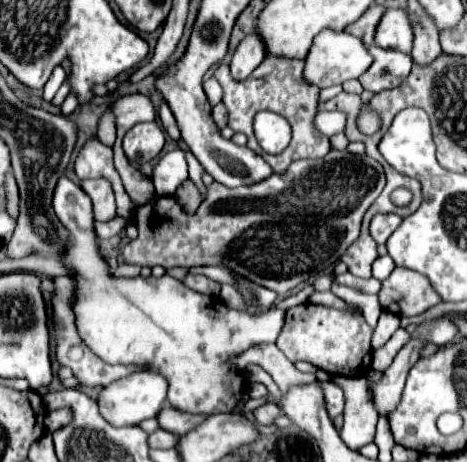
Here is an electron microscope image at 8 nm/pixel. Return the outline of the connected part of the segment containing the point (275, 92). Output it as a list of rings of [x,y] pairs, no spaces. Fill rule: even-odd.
[[[265,57],[265,61],[245,81],[231,81],[227,65],[219,65],[215,71],[215,77],[219,79],[219,83],[223,85],[223,91],[225,91],[223,103],[227,105],[227,111],[229,111],[229,127],[235,133],[245,133],[249,139],[247,147],[253,149],[257,155],[261,155],[273,167],[275,173],[285,173],[285,169],[295,159],[319,159],[331,151],[329,139],[323,137],[315,129],[319,89],[313,89],[313,85],[305,85],[305,81],[301,81],[303,65],[305,65],[303,61],[289,61],[283,57]],[[259,111],[279,113],[281,117],[285,117],[291,123],[293,139],[291,139],[291,145],[283,153],[269,155],[257,145],[257,139],[253,133],[253,119]]]

